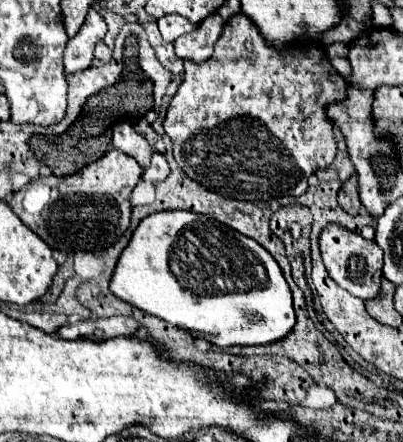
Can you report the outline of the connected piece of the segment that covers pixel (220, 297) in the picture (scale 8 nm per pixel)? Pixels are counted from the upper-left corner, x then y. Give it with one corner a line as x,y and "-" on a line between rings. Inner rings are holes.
158,211
144,217
116,263
110,291
136,309
176,325
194,337
204,337
220,349
232,345
268,345
286,337
296,323
292,293
274,257
254,239
192,211
-
240,311
258,311
264,317
264,323
250,325
240,317

